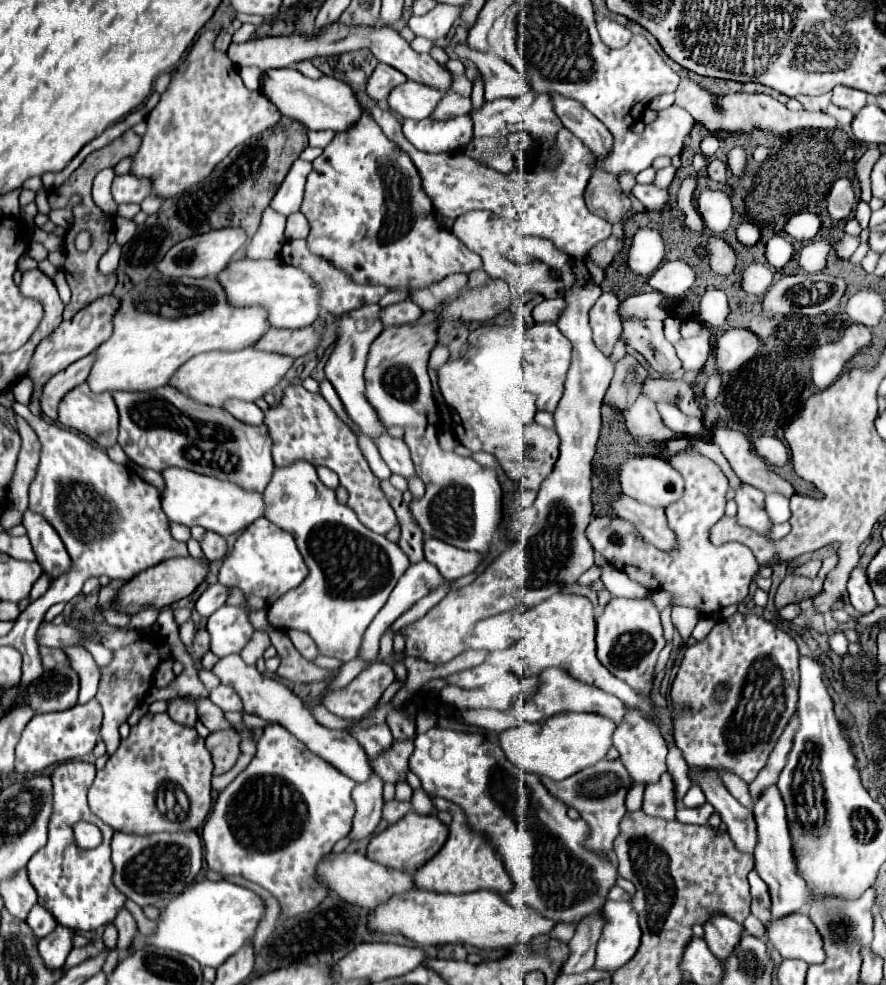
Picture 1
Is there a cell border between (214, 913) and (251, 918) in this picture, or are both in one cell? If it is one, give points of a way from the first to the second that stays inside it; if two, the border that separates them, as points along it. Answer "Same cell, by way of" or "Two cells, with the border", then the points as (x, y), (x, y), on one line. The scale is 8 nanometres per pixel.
Same cell, by way of (234, 918)

